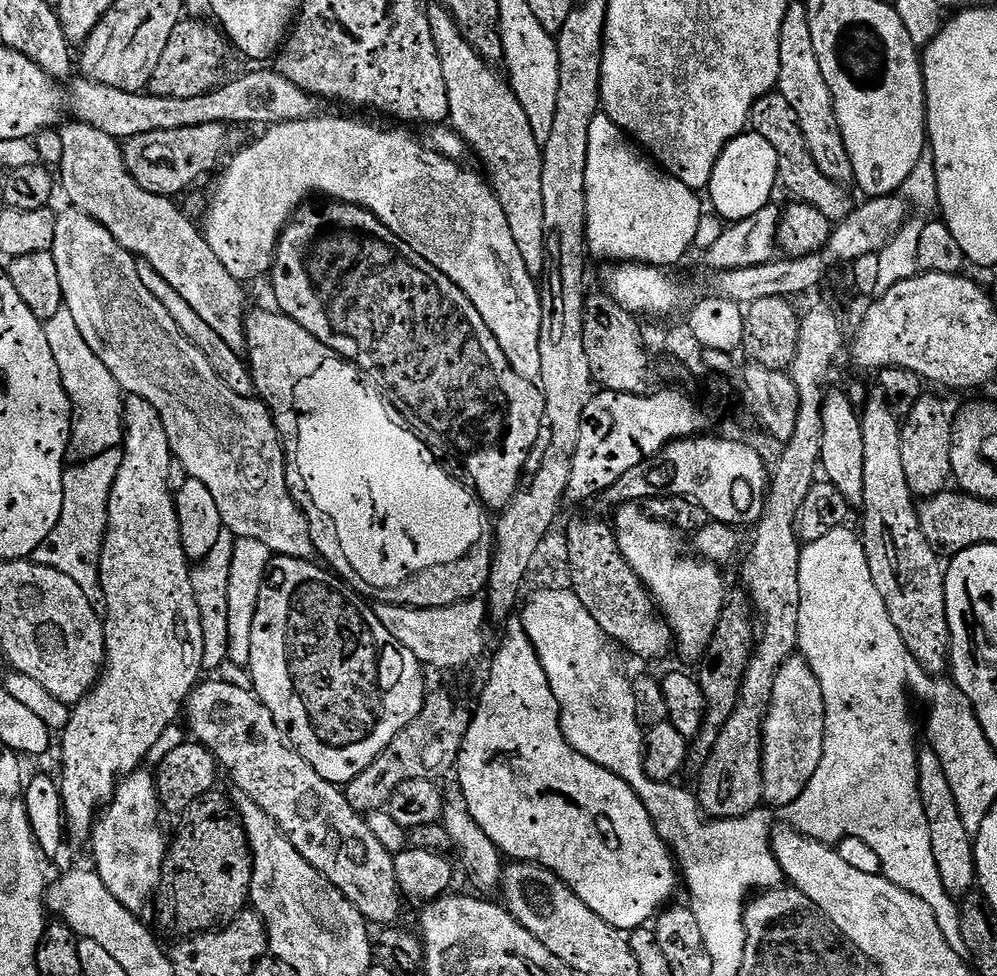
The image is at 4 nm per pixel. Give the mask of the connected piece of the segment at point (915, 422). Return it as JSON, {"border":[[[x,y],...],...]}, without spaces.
{"border":[[[925,394],[920,397],[918,406],[910,410],[908,416],[903,417],[900,433],[902,434],[902,467],[906,470],[906,482],[910,486],[913,497],[927,498],[937,496],[945,491],[947,480],[953,479],[952,474],[952,422],[954,416],[948,408],[936,396]]]}

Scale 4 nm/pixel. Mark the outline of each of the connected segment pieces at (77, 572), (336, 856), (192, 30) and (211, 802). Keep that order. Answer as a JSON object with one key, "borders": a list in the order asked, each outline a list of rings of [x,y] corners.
{"borders":[[[[123,447],[106,450],[106,454],[98,454],[98,458],[90,458],[65,467],[62,478],[62,518],[58,518],[58,526],[50,530],[50,538],[38,546],[31,554],[31,560],[42,566],[50,566],[58,570],[58,574],[66,574],[66,578],[74,578],[78,586],[82,586],[82,594],[90,598],[90,606],[103,613],[104,591],[100,581],[100,559],[102,546],[108,533],[108,507],[110,506],[110,490],[118,472],[122,470],[124,458]]],[[[207,680],[197,684],[186,701],[186,728],[191,739],[216,755],[219,767],[232,775],[233,782],[244,791],[243,795],[270,814],[270,818],[288,835],[288,841],[310,862],[310,866],[314,866],[314,870],[322,873],[331,884],[338,886],[338,890],[342,890],[344,897],[364,915],[365,920],[373,925],[395,925],[399,921],[396,919],[400,916],[402,897],[394,874],[394,856],[386,850],[386,846],[382,846],[382,842],[378,842],[378,838],[374,838],[367,819],[355,812],[337,785],[319,776],[314,766],[307,764],[295,748],[285,742],[284,733],[278,730],[270,710],[266,710],[255,691],[227,684],[224,680]]],[[[182,19],[174,26],[166,50],[162,50],[162,62],[158,62],[154,74],[150,74],[147,91],[158,98],[198,98],[204,92],[213,92],[225,79],[224,63],[228,60],[228,51],[228,37],[215,23]]],[[[213,790],[202,794],[200,800],[195,800],[187,810],[186,819],[188,825],[177,834],[176,840],[171,841],[168,849],[168,859],[164,861],[164,879],[162,881],[162,900],[164,896],[164,905],[161,906],[160,912],[166,919],[172,920],[172,924],[178,931],[184,932],[180,934],[199,934],[215,929],[217,926],[229,924],[238,913],[245,911],[246,905],[249,903],[248,895],[250,894],[250,882],[252,881],[252,851],[250,850],[250,842],[246,838],[246,830],[244,823],[240,817],[240,809],[228,796],[223,796],[220,790]]]]}

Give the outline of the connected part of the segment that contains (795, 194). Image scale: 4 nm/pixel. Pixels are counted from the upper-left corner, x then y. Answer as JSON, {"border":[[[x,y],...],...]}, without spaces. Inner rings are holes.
{"border":[[[779,90],[768,92],[756,100],[756,105],[752,108],[750,128],[751,131],[762,134],[762,138],[766,138],[770,146],[774,146],[774,150],[778,153],[779,183],[792,195],[792,198],[801,204],[814,206],[814,210],[821,212],[827,220],[832,221],[833,225],[840,224],[852,213],[854,201],[848,193],[849,189],[826,178],[826,174],[818,170],[818,162],[814,162],[814,158],[810,158],[810,154],[806,151],[806,138],[802,138],[798,114],[791,108],[790,102],[782,98]]]}

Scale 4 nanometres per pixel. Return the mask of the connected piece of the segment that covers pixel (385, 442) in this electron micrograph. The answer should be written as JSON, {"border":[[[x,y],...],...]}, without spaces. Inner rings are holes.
{"border":[[[276,310],[271,311],[253,311],[247,317],[248,347],[246,349],[246,363],[251,371],[252,380],[256,384],[256,396],[268,405],[275,419],[276,428],[280,431],[280,440],[283,442],[285,464],[287,466],[287,488],[307,519],[307,524],[310,526],[310,536],[314,541],[317,555],[321,559],[323,557],[326,560],[324,562],[342,580],[346,582],[353,580],[357,585],[364,584],[376,592],[385,592],[388,595],[385,597],[389,604],[406,604],[410,608],[445,608],[463,600],[479,597],[487,589],[490,570],[492,569],[494,524],[491,519],[488,521],[489,509],[480,503],[471,487],[465,486],[463,488],[436,461],[437,453],[425,444],[411,428],[405,426],[399,419],[396,419],[397,421],[392,420],[393,413],[390,411],[385,397],[365,379],[356,365],[338,358],[336,352],[318,341],[318,338],[315,338],[304,327],[299,326],[289,316],[285,316],[284,313]]]}

